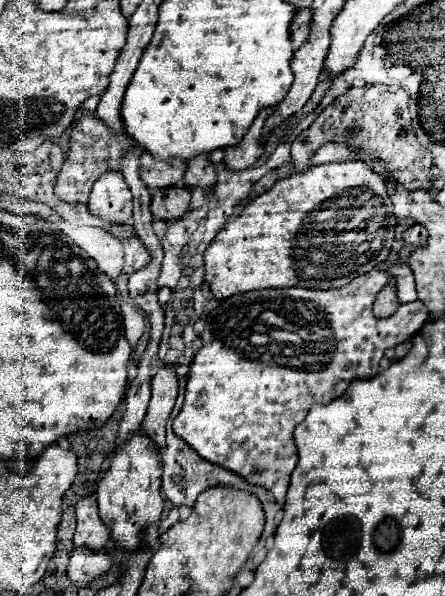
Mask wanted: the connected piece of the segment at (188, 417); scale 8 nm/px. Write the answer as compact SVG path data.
M375 268L333 290L267 288L221 300L207 316L207 326L201 334L203 348L193 356L185 404L173 420L175 434L183 438L203 460L235 472L253 486L267 488L275 502L283 506L291 472L297 464L293 430L305 420L311 404L329 404L345 394L353 378L375 376L379 372L383 352L415 336L429 318L421 300L399 306L387 320L375 318L375 296L389 282L391 274Z

